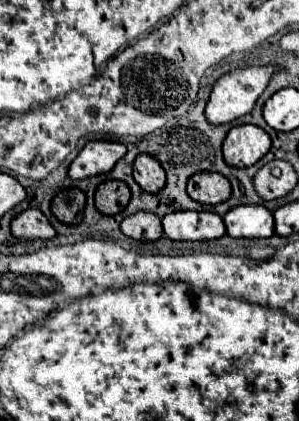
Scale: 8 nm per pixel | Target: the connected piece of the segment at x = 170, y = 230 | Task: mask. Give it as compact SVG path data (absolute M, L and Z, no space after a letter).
M173 212L163 218L163 232L169 240L193 242L215 240L225 234L223 218L211 212Z

